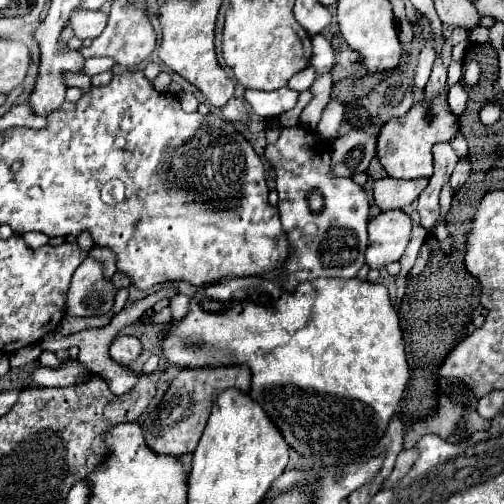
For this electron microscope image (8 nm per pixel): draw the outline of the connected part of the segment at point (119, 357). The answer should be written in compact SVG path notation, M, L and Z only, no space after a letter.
M116 336L110 344L110 356L114 362L118 364L124 364L128 366L130 362L136 360L136 356L140 354L142 346L140 346L140 340L134 338L134 336Z

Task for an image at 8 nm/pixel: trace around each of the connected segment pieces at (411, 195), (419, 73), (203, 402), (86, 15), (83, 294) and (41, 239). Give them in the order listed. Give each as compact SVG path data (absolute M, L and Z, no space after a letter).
M382 178L374 182L374 200L376 206L386 210L406 208L412 204L420 192L426 188L428 178L414 178L414 180L398 180L398 178Z
M420 52L418 58L418 68L416 68L416 76L414 76L414 86L416 88L424 88L432 70L432 62L434 62L436 52Z
M216 366L216 368L184 368L170 384L162 404L156 408L156 416L150 422L144 422L144 434L148 446L158 454L168 456L182 456L186 452L194 452L202 430L206 426L206 420L210 416L210 408L218 394L226 388L238 388L248 390L252 382L250 368L242 366Z
M76 8L72 16L68 18L68 24L72 26L76 38L86 40L86 38L96 38L104 30L108 22L108 16L102 12L88 12L84 8Z
M86 258L74 272L68 294L66 314L70 316L104 316L114 304L116 290L110 280L102 276L102 264Z
M28 232L28 234L24 234L22 236L24 238L24 242L30 246L30 248L40 248L40 246L44 246L44 244L48 244L48 236L44 236L42 232Z

